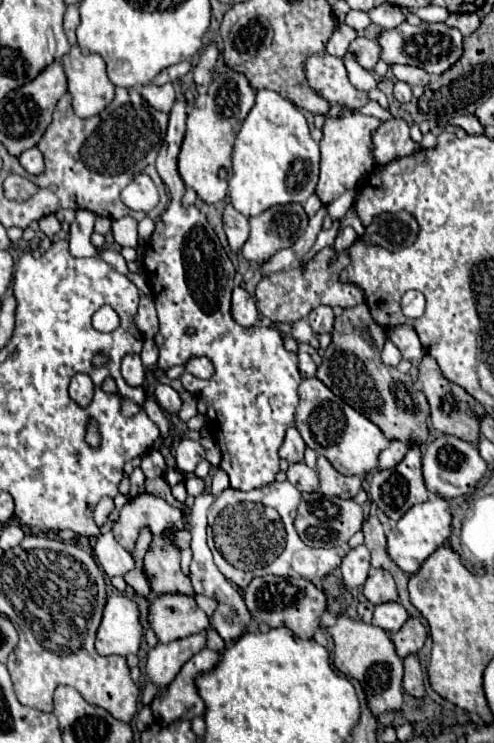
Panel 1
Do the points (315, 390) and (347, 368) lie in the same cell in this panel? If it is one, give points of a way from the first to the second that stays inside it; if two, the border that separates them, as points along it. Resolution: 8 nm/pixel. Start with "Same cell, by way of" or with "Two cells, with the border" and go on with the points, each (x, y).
Two cells, with the border (316, 376), (328, 389), (332, 390), (332, 393), (335, 393), (335, 396), (338, 396), (342, 401), (351, 405), (358, 413), (370, 419)

